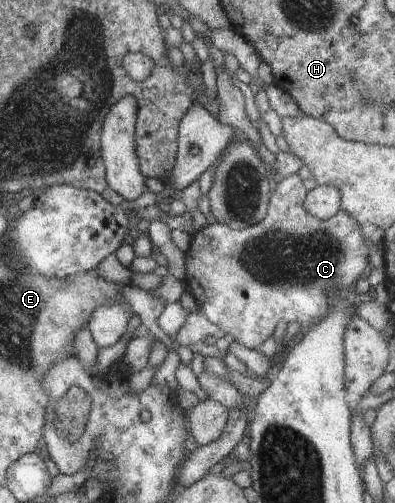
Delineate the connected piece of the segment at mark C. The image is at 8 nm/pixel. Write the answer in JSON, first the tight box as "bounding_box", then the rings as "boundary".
{"bounding_box":[184,173,370,349],"boundary":[[[298,173],[276,179],[263,221],[240,231],[218,223],[209,225],[196,231],[184,253],[187,289],[197,299],[202,315],[226,337],[248,349],[259,349],[273,336],[280,321],[301,324],[304,330],[312,327],[329,315],[329,297],[345,300],[351,284],[368,274],[370,249],[363,235],[367,229],[342,210],[329,219],[309,215],[303,207],[307,193]]]}

